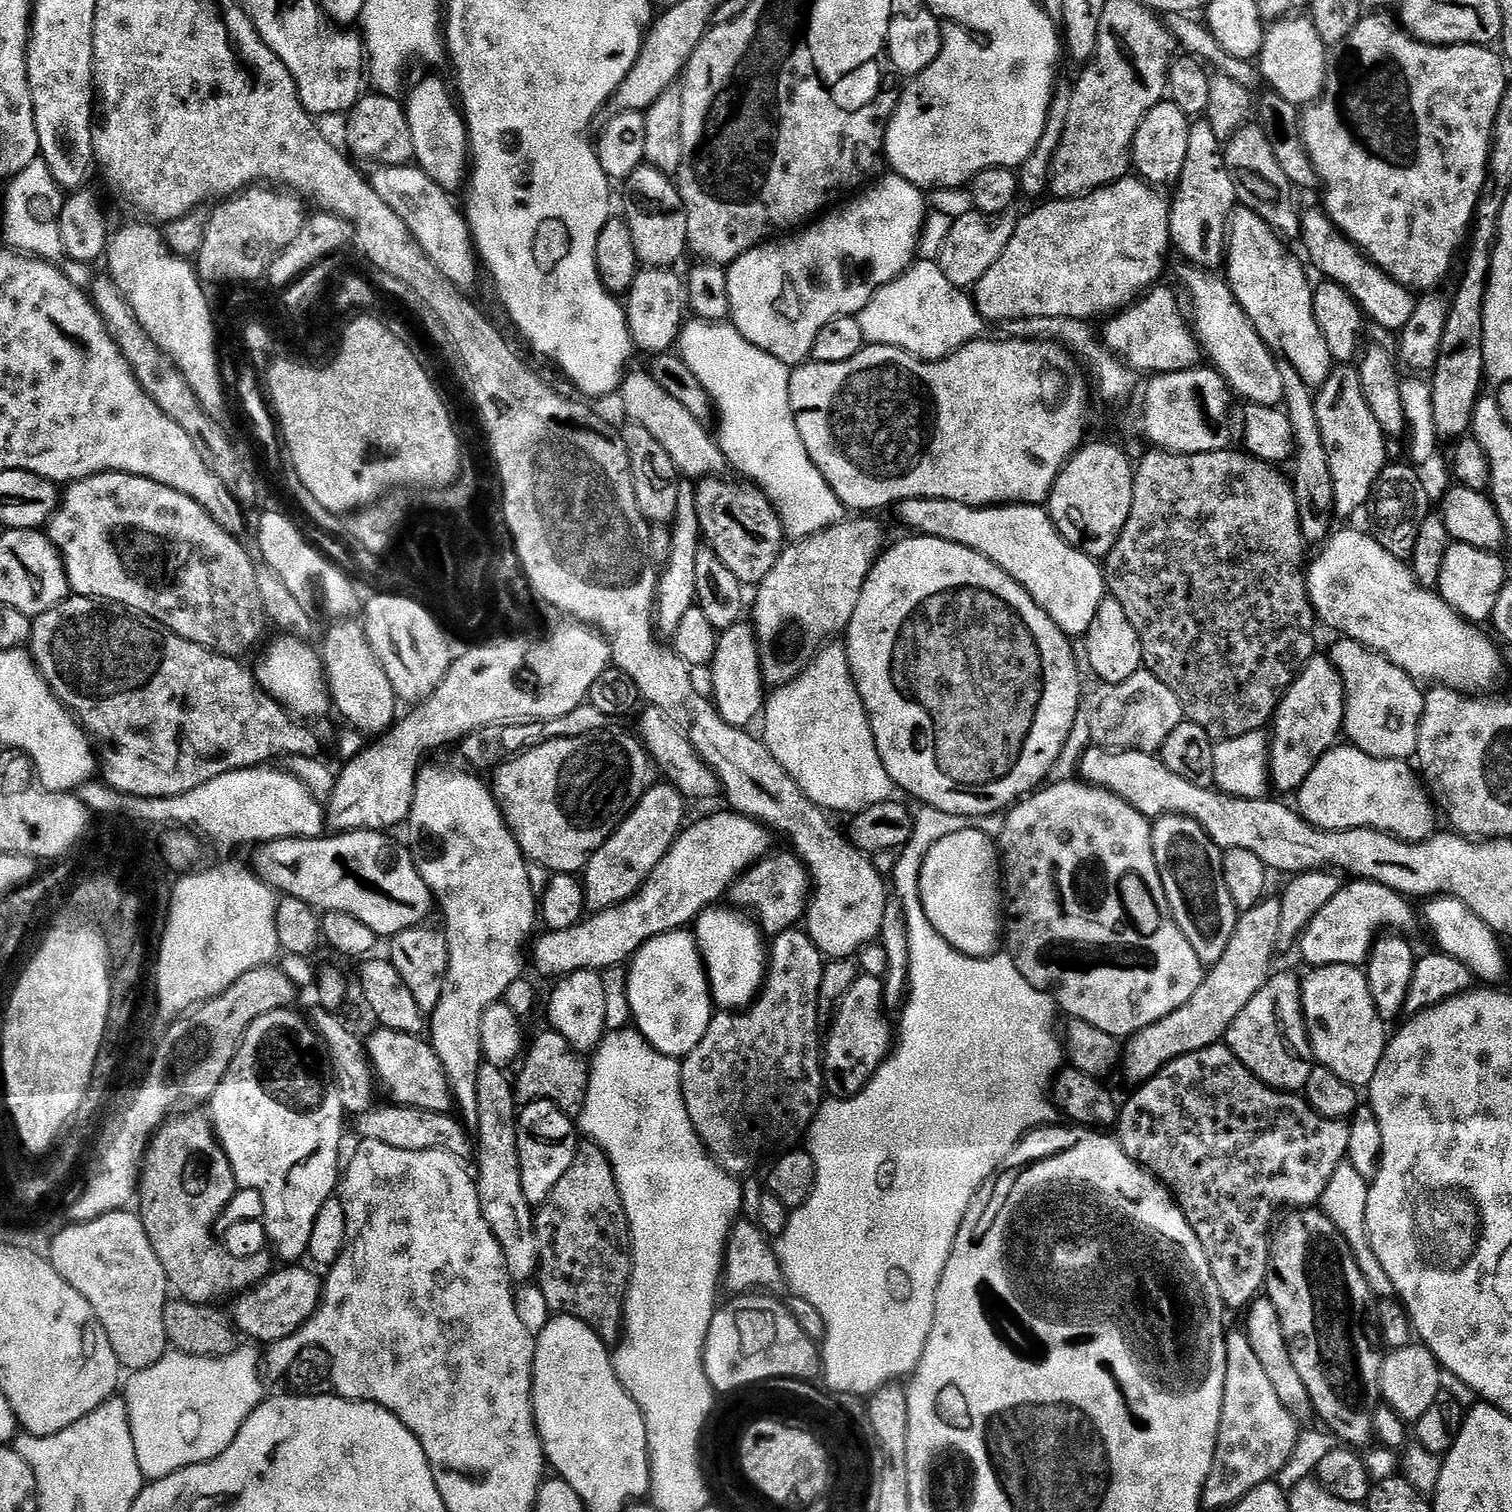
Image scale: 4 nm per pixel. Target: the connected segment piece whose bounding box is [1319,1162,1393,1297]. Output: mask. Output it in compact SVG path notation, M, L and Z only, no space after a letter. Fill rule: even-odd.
M1342 1163L1338 1166L1338 1170L1334 1170L1334 1174L1330 1178L1330 1186L1326 1186L1324 1197L1320 1199L1319 1207L1325 1216L1331 1222L1333 1228L1342 1237L1343 1243L1349 1252L1356 1258L1356 1264L1360 1268L1360 1273L1368 1280L1368 1291L1373 1297L1393 1295L1392 1283L1386 1274L1386 1270L1382 1270L1382 1266L1378 1262L1378 1258L1368 1246L1368 1231L1366 1230L1366 1202L1368 1201L1369 1181L1362 1178L1362 1174L1358 1174L1358 1170L1354 1170L1354 1166L1348 1163Z

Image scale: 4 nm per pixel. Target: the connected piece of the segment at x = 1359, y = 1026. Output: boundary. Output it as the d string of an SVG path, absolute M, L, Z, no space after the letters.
M1331 964L1326 968L1312 968L1309 973L1308 977L1303 977L1303 979L1300 980L1300 1006L1304 1013L1304 1026L1308 1029L1308 1046L1311 1059L1315 1061L1319 1067L1332 1072L1333 1075L1340 1078L1342 1082L1349 1084L1352 1088L1357 1090L1367 1089L1368 1084L1374 1078L1374 1074L1378 1070L1378 1062L1382 1062L1382 1058L1384 1057L1384 1049L1386 1047L1384 1028L1386 1028L1386 1024L1385 1021L1380 1019L1378 1010L1372 1001L1372 995L1368 992L1365 973L1361 971L1359 967L1350 964Z

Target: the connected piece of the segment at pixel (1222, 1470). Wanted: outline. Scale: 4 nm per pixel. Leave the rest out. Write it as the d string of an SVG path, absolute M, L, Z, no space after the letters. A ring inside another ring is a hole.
M1229 1331L1226 1346L1226 1386L1222 1394L1222 1418L1210 1474L1204 1487L1203 1507L1226 1510L1250 1490L1275 1481L1296 1445L1297 1417L1282 1406L1266 1370L1258 1362L1248 1341L1247 1331Z

